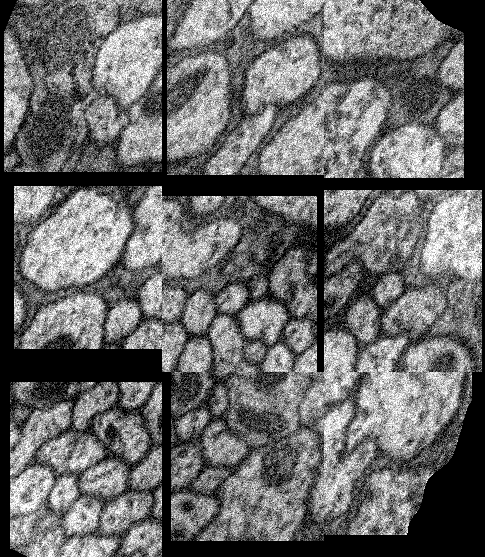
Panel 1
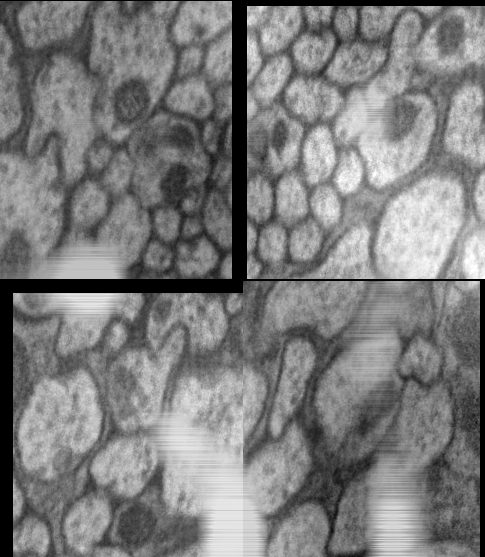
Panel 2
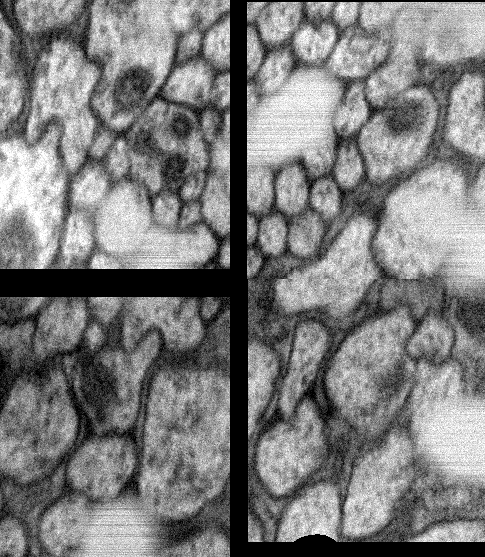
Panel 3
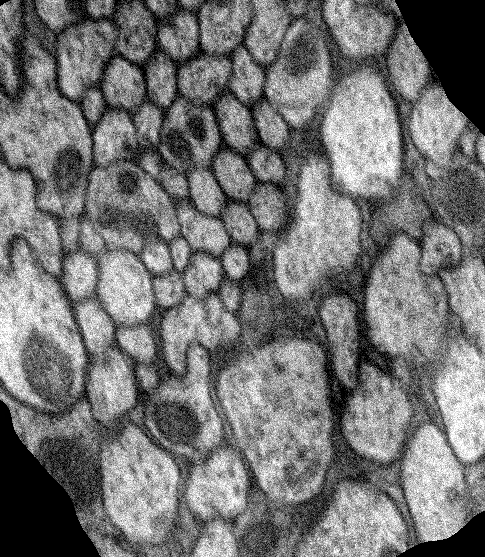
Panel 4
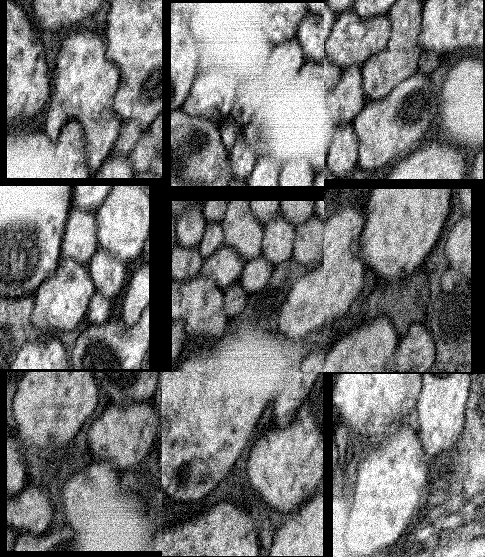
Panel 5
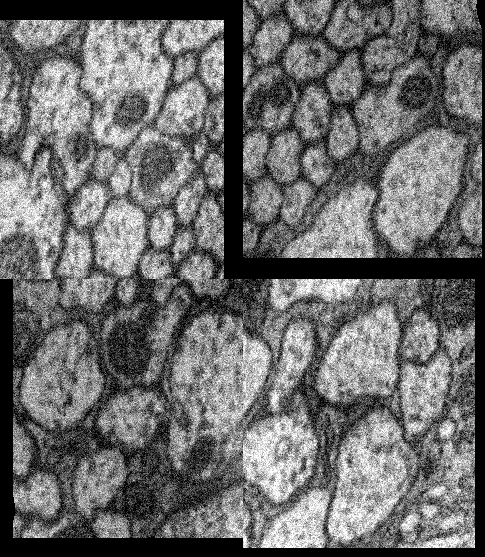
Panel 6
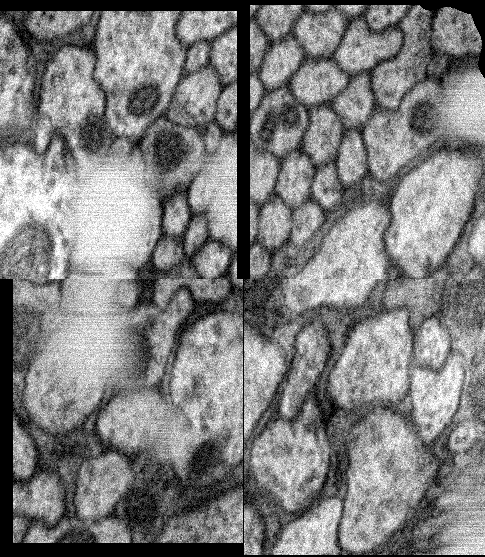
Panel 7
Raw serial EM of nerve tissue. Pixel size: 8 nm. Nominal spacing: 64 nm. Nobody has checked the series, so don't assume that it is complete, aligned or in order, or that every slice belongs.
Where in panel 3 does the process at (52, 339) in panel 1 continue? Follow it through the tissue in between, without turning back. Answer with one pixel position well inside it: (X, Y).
(394, 141)

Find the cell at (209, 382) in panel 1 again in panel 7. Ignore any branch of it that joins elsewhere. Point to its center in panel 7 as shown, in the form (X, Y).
(278, 126)

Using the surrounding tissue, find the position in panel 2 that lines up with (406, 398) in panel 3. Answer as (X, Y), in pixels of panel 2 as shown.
(396, 416)

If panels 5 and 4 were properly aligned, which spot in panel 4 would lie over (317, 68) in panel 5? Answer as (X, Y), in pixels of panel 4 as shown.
(191, 61)

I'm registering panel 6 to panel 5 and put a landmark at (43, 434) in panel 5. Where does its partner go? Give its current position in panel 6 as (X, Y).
(50, 421)

